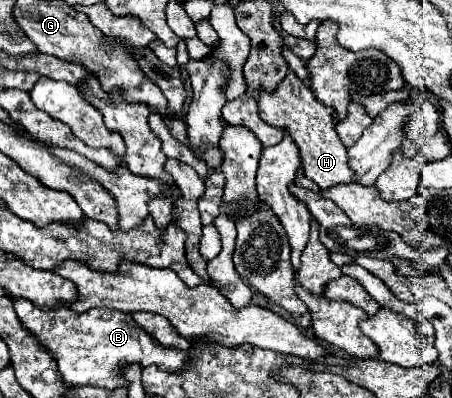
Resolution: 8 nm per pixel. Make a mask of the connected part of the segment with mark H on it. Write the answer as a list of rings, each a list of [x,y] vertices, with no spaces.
[[[288,72],[288,76],[282,80],[282,84],[274,94],[260,92],[258,106],[260,106],[262,120],[266,120],[272,126],[276,124],[280,128],[286,128],[290,132],[292,140],[298,144],[302,152],[302,164],[304,164],[302,170],[306,178],[316,182],[322,190],[328,190],[338,184],[360,184],[354,176],[354,170],[348,164],[350,160],[348,150],[336,134],[332,108],[318,102],[312,90],[294,72]]]

